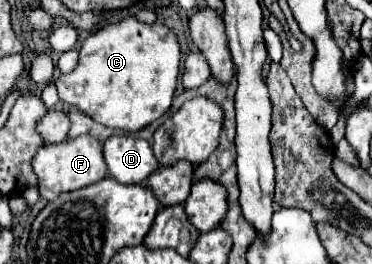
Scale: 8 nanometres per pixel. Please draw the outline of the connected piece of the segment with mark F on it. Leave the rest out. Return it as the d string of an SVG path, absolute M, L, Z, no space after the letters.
M78 135L76 139L66 139L62 143L44 145L32 159L32 167L40 179L38 183L40 195L48 201L56 199L64 191L74 191L74 189L92 185L108 175L104 155L102 155L102 143L92 135Z

